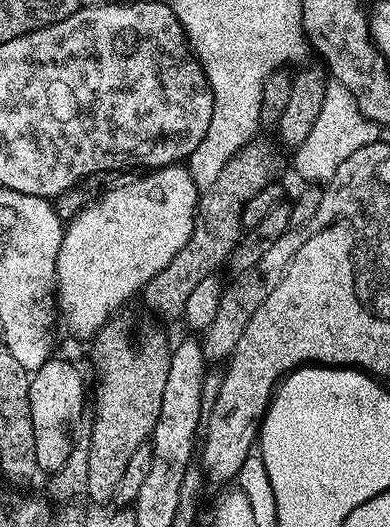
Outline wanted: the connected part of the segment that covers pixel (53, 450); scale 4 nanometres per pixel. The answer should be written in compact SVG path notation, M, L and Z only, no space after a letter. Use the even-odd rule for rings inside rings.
M51 359L43 363L37 372L32 374L29 383L29 398L31 399L31 423L35 427L35 459L38 470L42 474L58 473L71 455L75 444L73 424L81 417L81 412L87 409L87 393L85 397L85 381L81 373L69 361Z

